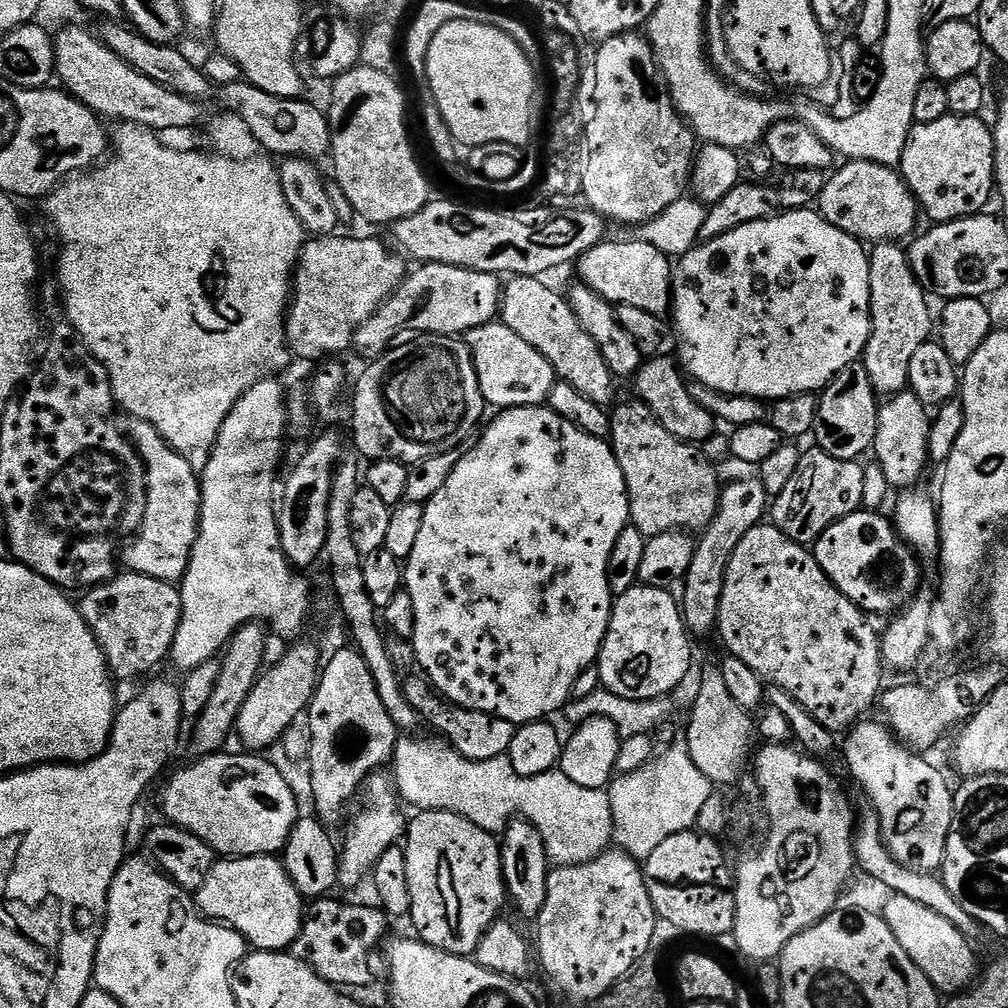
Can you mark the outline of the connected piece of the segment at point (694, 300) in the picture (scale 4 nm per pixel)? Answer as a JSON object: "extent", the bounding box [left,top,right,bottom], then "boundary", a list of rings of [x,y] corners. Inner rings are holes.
{"extent":[670,207,872,402],"boundary":[[[811,207],[780,210],[761,220],[746,222],[738,226],[738,230],[730,230],[718,238],[697,244],[675,261],[672,273],[670,316],[671,319],[676,319],[674,331],[680,343],[678,356],[682,361],[683,371],[689,377],[692,375],[691,379],[695,383],[705,384],[710,390],[721,392],[723,396],[752,396],[755,400],[775,402],[803,392],[819,393],[839,372],[846,370],[846,366],[857,363],[863,357],[864,347],[872,333],[869,255],[869,249],[861,241],[838,230],[838,226],[826,222],[819,211]]]}

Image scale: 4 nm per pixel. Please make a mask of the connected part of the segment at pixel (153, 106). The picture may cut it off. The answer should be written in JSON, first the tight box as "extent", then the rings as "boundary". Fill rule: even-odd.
{"extent":[54,23,205,134],"boundary":[[[72,23],[54,36],[56,76],[72,99],[82,102],[101,118],[109,116],[115,122],[141,124],[160,134],[171,128],[192,128],[203,118],[205,105],[201,101],[174,94],[174,90],[166,90],[166,86],[146,78],[107,48],[95,31],[87,32],[79,26]]]}

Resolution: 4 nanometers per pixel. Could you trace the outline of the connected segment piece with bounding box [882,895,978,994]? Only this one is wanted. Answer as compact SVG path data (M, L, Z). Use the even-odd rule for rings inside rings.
M889 895L887 899L884 908L882 907L886 926L890 926L894 938L898 938L898 946L902 946L906 954L910 954L914 966L918 966L918 970L922 970L922 974L930 978L937 992L941 994L963 993L978 976L976 956L972 953L973 945L969 940L954 926L950 926L946 918L934 914L934 910L913 902L911 898Z

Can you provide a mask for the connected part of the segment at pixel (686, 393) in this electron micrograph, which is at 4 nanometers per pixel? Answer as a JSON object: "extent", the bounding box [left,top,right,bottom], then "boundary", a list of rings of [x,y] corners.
{"extent":[634,356,718,446],"boundary":[[[653,356],[645,359],[636,372],[634,383],[636,383],[637,393],[635,392],[635,395],[641,404],[645,404],[656,415],[658,422],[662,422],[666,430],[670,430],[670,434],[674,434],[680,440],[687,440],[689,444],[700,446],[717,431],[718,421],[710,414],[710,410],[694,402],[691,387],[687,383],[684,385],[683,379],[685,380],[685,377],[672,356]]]}

